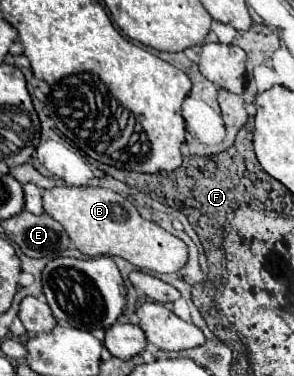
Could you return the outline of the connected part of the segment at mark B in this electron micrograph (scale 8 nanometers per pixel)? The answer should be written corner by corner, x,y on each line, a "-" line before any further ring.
52,187
44,191
44,211
66,229
76,249
88,257
118,255
138,269
156,273
174,273
188,261
188,247
182,239
174,237
154,221
142,219
138,209
112,189

